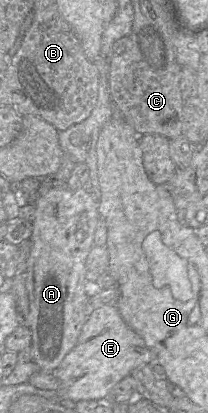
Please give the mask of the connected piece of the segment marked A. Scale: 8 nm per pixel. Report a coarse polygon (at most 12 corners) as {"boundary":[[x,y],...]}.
{"boundary":[[84,188],[35,200],[30,354],[52,372],[91,313],[99,222]]}

